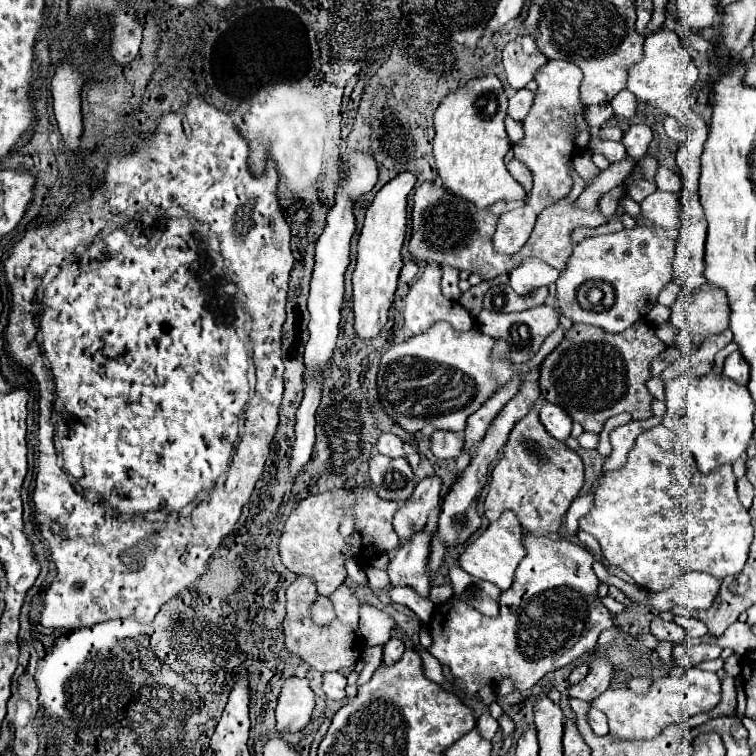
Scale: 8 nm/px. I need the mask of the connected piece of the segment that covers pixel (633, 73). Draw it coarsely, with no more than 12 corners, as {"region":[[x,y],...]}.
{"region":[[669,29],[645,33],[627,89],[679,115],[697,67]]}

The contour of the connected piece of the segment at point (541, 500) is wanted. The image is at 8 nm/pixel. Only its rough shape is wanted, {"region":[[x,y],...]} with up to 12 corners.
{"region":[[535,407],[491,471],[485,517],[511,509],[551,535],[583,487],[583,461]]}

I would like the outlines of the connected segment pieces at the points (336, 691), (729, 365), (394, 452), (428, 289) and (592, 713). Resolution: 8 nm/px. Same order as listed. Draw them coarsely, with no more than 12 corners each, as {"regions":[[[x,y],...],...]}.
{"regions":[[[325,673],[323,691],[333,701],[345,699],[345,675]],[[739,351],[727,355],[723,371],[747,385],[749,363]],[[383,433],[375,449],[387,457],[405,457],[403,441]],[[427,265],[409,289],[405,337],[447,321],[455,331],[479,323],[459,301],[441,293],[441,267]],[[589,709],[589,725],[597,735],[609,733],[605,715]]]}

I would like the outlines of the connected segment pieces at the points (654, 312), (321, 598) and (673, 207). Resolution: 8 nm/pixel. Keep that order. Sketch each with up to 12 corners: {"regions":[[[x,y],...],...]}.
{"regions":[[[655,305],[647,321],[663,323],[669,319],[669,307]],[[317,595],[311,605],[311,619],[329,625],[335,609],[327,595]],[[655,191],[641,213],[663,229],[679,227],[679,195]]]}

